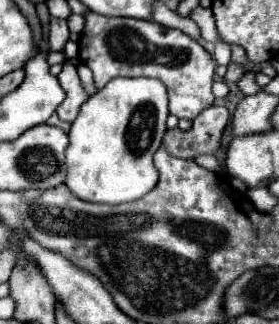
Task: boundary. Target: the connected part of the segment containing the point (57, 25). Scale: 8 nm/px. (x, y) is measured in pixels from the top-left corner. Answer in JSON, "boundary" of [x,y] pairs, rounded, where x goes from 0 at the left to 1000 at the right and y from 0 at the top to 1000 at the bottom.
{"boundary":[[[183,52],[176,59],[176,139],[183,157],[226,157],[226,139],[247,120],[247,90],[240,90],[240,65]]]}

